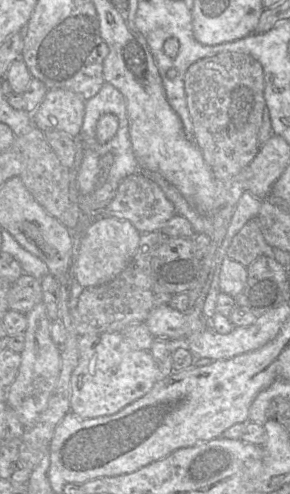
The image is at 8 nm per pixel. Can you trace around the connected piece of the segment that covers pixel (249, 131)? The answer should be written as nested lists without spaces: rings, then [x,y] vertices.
[[[223,52],[200,59],[185,71],[184,89],[192,122],[192,141],[202,151],[204,160],[217,179],[232,179],[248,167],[261,147],[258,137],[266,106],[264,70],[261,63],[249,54],[237,52]]]

